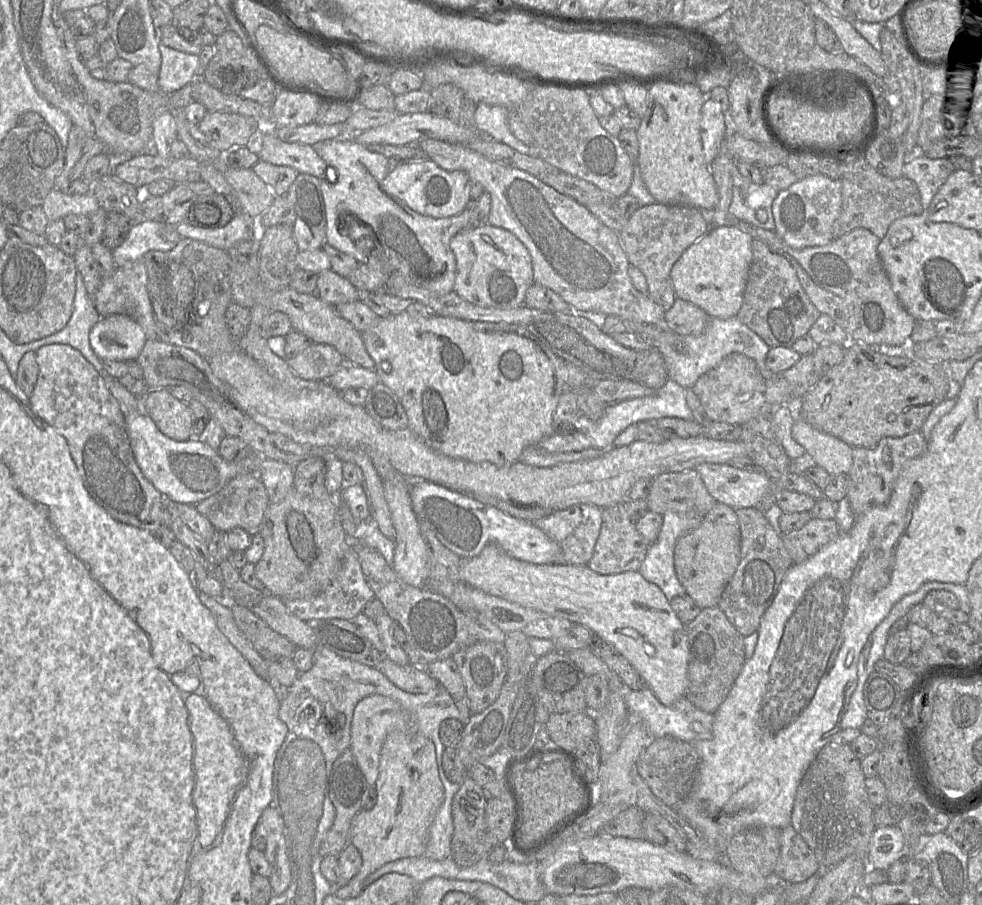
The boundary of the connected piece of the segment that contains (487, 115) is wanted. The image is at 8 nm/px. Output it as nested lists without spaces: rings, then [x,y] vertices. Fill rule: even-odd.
[[[477,103],[475,110],[475,123],[483,135],[489,135],[491,139],[510,146],[517,152],[538,156],[534,148],[522,143],[510,131],[508,127],[508,110],[502,106]]]

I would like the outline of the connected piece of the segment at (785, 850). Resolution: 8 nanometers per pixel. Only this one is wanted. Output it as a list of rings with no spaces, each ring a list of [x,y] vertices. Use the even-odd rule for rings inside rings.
[[[790,824],[780,831],[780,852],[773,874],[785,884],[806,881],[819,871],[814,853]]]

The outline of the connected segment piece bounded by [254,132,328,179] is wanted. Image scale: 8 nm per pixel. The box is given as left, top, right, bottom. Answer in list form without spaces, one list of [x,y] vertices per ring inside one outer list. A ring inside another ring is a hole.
[[[262,132],[254,141],[254,151],[261,161],[280,166],[289,166],[299,173],[325,178],[327,164],[315,149],[306,144],[287,143],[274,132]]]

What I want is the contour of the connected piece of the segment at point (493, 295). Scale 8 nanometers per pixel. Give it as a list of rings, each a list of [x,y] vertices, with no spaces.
[[[485,224],[467,227],[450,241],[456,260],[454,292],[480,307],[502,310],[524,305],[528,288],[534,283],[532,260],[524,244],[511,232]]]

